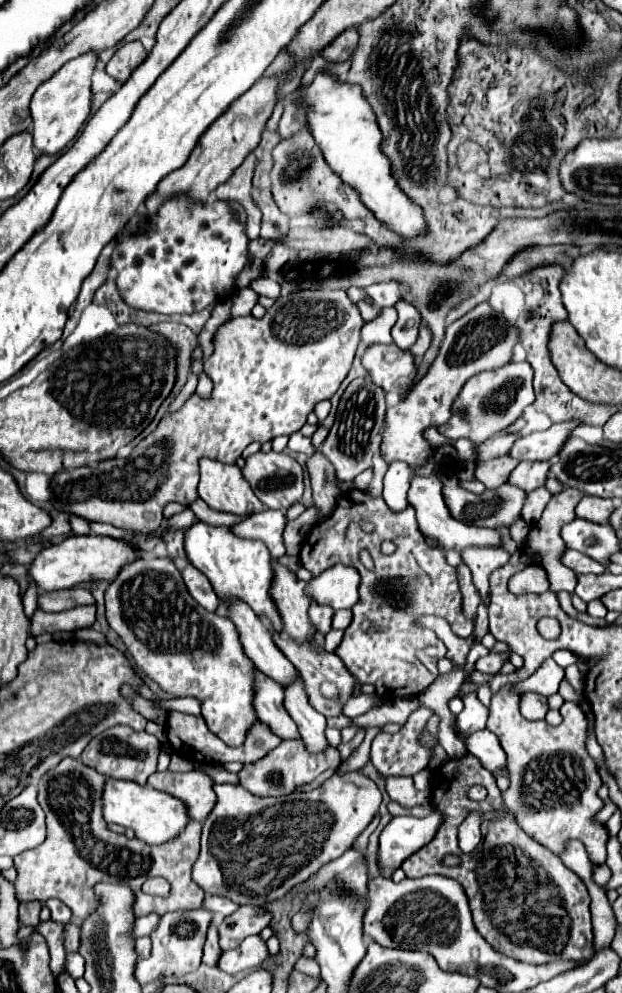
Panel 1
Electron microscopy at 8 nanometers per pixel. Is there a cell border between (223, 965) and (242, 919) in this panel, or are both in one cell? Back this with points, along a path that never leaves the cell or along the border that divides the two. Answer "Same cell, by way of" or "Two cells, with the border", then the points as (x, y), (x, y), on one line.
Two cells, with the border (222, 950), (227, 951), (236, 949), (236, 947), (239, 947), (240, 943), (242, 943), (242, 941), (246, 939), (246, 937), (252, 935), (259, 935)

